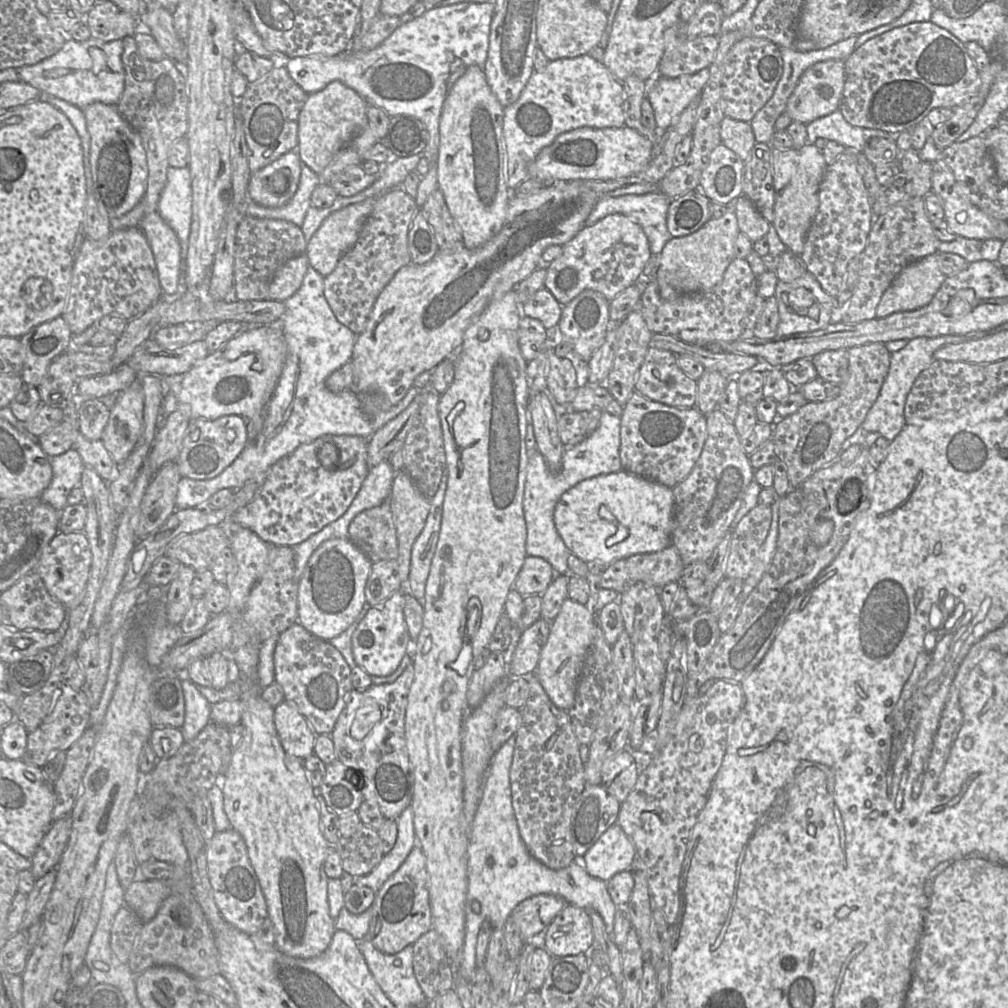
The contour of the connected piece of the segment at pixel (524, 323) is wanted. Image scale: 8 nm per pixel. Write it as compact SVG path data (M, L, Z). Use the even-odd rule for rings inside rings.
M522 316L518 327L518 342L522 356L532 361L546 349L547 329L532 317Z

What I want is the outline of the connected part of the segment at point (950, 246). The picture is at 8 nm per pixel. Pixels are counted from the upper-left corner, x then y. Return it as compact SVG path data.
M957 236L953 241L940 242L937 251L962 256L968 263L988 260L997 262L1003 241L999 239L971 239Z

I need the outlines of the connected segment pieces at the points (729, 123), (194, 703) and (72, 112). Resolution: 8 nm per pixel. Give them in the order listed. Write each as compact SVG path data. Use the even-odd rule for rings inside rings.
M724 117L720 126L721 143L735 152L744 162L755 145L750 122Z
M190 679L181 681L185 702L185 718L181 732L185 742L191 741L197 737L201 730L211 721L210 703L198 690L195 683Z
M47 96L45 97L45 99L67 116L67 118L70 120L70 122L72 123L72 125L74 126L80 137L83 149L84 172L85 172L86 187L88 194L89 188L92 188L92 172L90 165L91 138L87 130L86 119L83 109L78 108L64 100L61 100L53 96Z

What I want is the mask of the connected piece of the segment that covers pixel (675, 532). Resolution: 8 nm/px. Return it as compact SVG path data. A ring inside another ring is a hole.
M716 408L706 416L707 438L700 457L696 461L690 474L673 489L674 515L671 544L680 553L685 566L695 561L708 561L730 529L736 513L741 507L745 492L754 480L754 468L749 455L745 453L734 423L730 422L725 415Z

